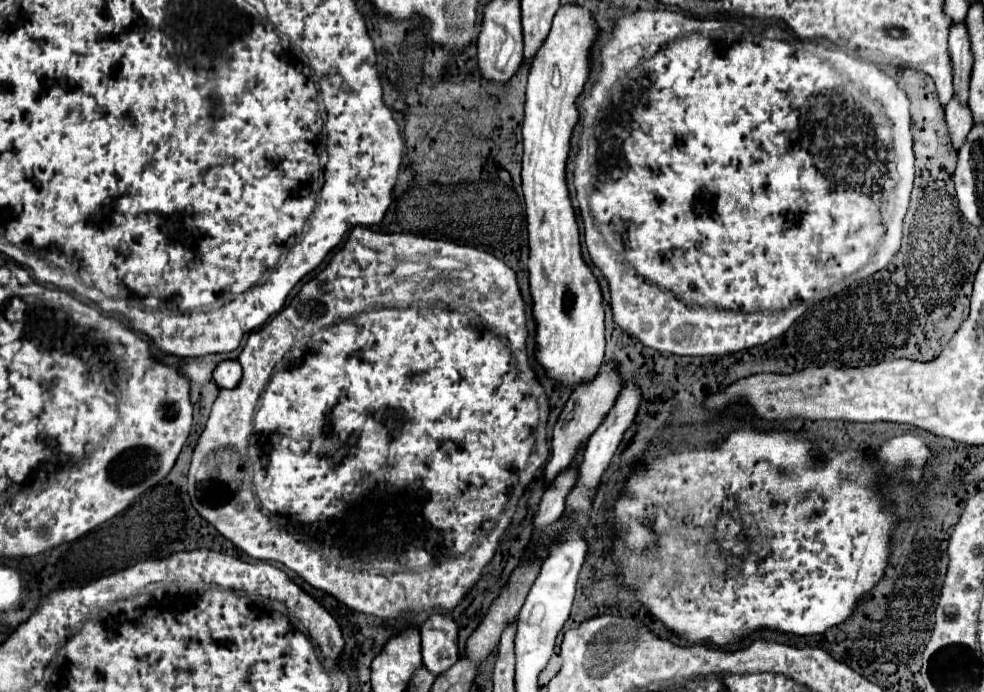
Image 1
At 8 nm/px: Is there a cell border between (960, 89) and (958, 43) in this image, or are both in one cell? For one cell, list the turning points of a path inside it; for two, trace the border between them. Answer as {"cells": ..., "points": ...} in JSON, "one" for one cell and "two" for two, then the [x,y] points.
{"cells":"one","points":[[959,86]]}

